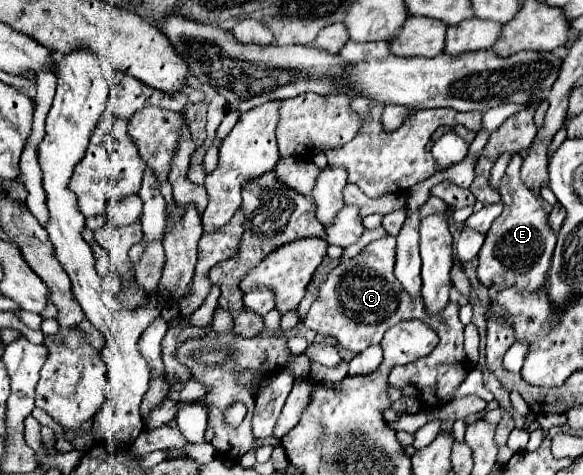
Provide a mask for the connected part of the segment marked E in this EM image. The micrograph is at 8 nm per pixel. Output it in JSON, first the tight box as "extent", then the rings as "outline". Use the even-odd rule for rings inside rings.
{"extent":[477,154,557,294],"outline":[[[513,154],[509,160],[507,172],[499,184],[505,210],[497,220],[493,220],[493,226],[485,236],[485,244],[479,250],[477,276],[481,284],[491,290],[491,294],[503,290],[505,286],[517,286],[519,290],[539,290],[545,286],[549,262],[557,242],[557,236],[551,230],[541,204],[537,202],[537,194],[529,190],[519,178],[521,162],[523,158],[519,154]]]}

